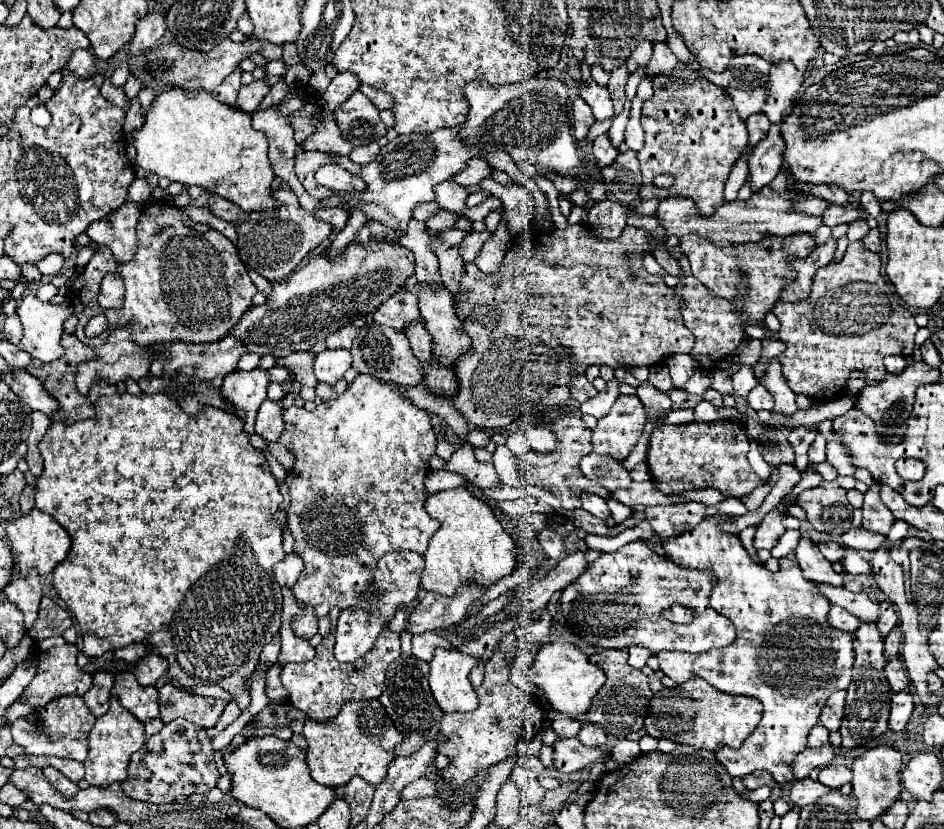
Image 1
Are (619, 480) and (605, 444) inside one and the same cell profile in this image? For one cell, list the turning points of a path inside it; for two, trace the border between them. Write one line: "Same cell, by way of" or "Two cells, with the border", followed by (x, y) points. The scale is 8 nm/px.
Two cells, with the border (593, 452), (603, 456), (610, 456), (612, 457), (612, 459), (615, 459), (616, 461), (618, 461), (618, 463), (622, 464)

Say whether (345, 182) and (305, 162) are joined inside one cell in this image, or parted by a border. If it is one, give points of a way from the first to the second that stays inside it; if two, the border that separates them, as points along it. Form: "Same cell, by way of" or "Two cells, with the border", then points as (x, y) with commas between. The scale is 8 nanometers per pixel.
Two cells, with the border (332, 161), (327, 165), (322, 165), (316, 171), (314, 179), (318, 185), (327, 187), (336, 193)

